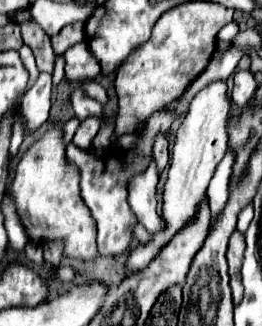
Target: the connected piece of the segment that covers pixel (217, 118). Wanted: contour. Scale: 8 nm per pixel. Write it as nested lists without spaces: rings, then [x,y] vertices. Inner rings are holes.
[[[214,81],[196,93],[194,101],[188,107],[184,121],[178,129],[176,145],[172,149],[172,165],[170,165],[168,181],[164,185],[164,195],[162,195],[164,197],[164,205],[162,205],[164,229],[154,233],[148,243],[138,243],[138,247],[128,253],[126,263],[124,263],[124,277],[128,277],[130,273],[136,273],[136,271],[142,271],[156,257],[156,253],[160,253],[160,249],[172,241],[174,233],[178,233],[178,229],[184,229],[186,225],[190,225],[190,221],[194,221],[194,217],[198,215],[200,203],[206,199],[208,183],[210,183],[218,163],[226,155],[226,143],[228,143],[226,121],[228,121],[228,117],[230,117],[230,101],[228,101],[226,81]]]

